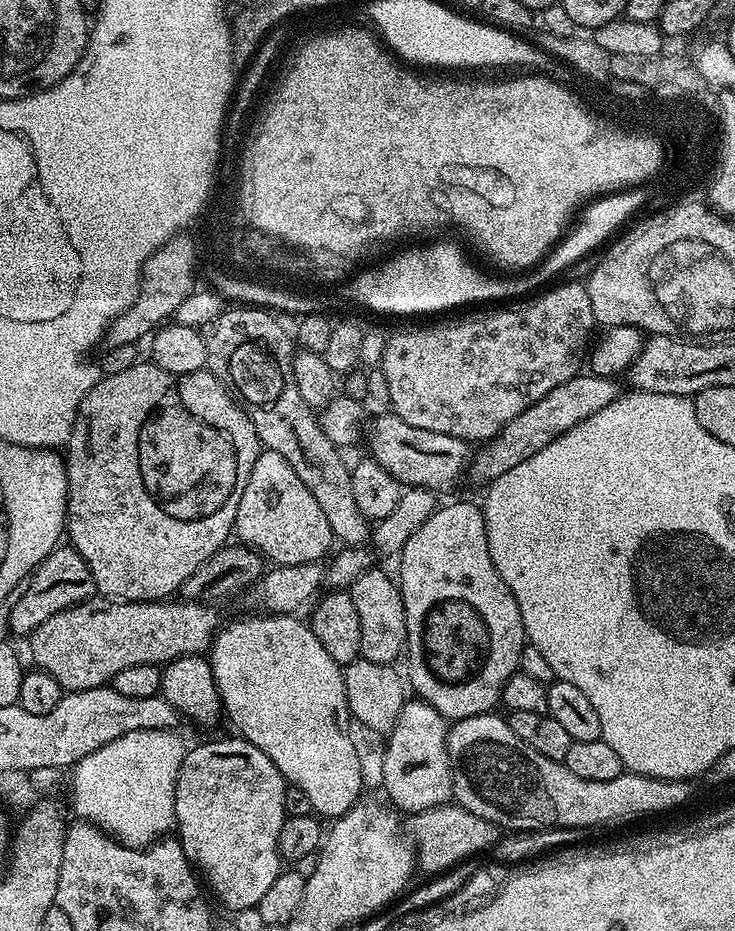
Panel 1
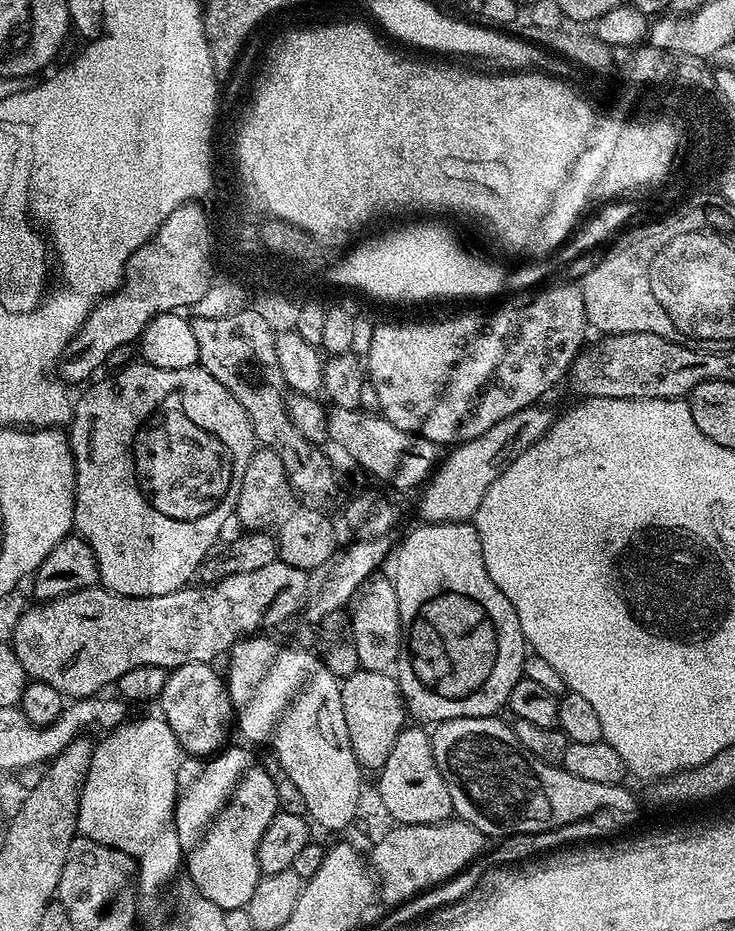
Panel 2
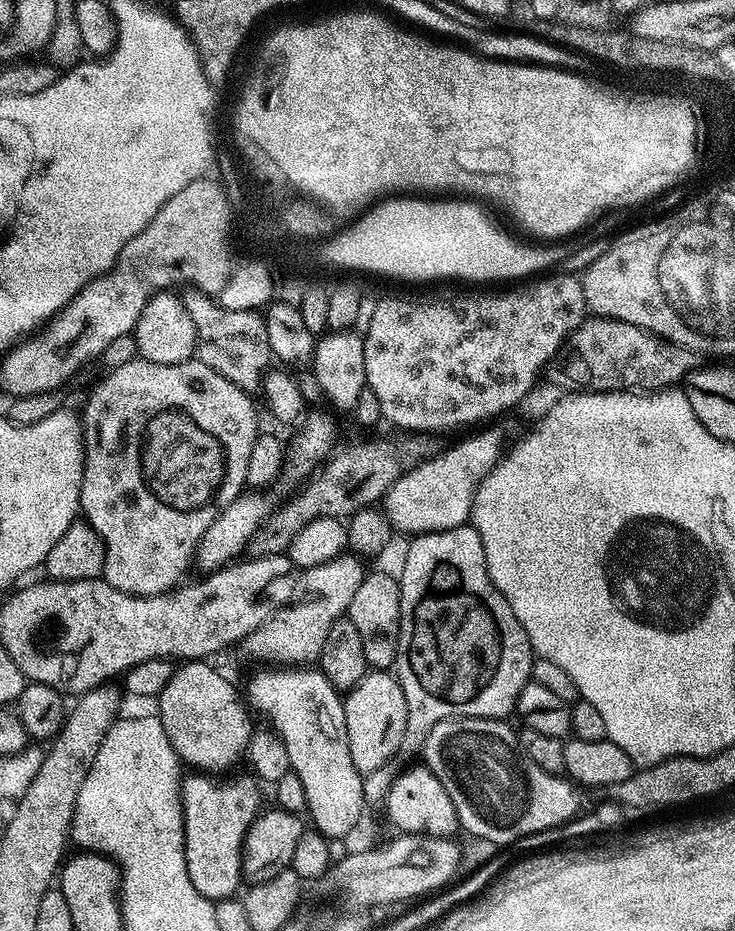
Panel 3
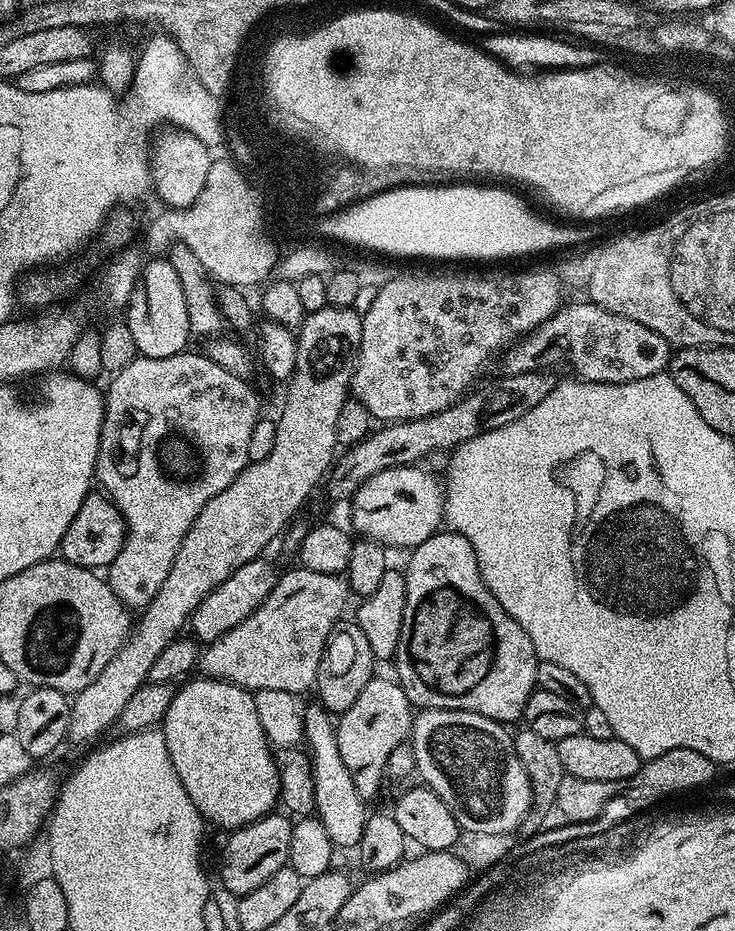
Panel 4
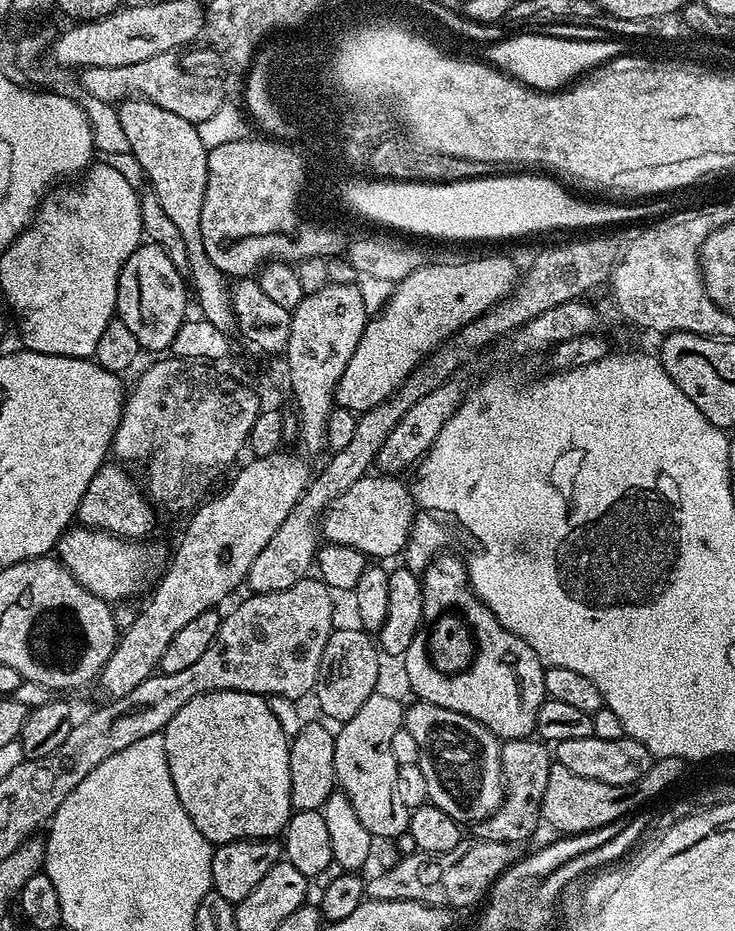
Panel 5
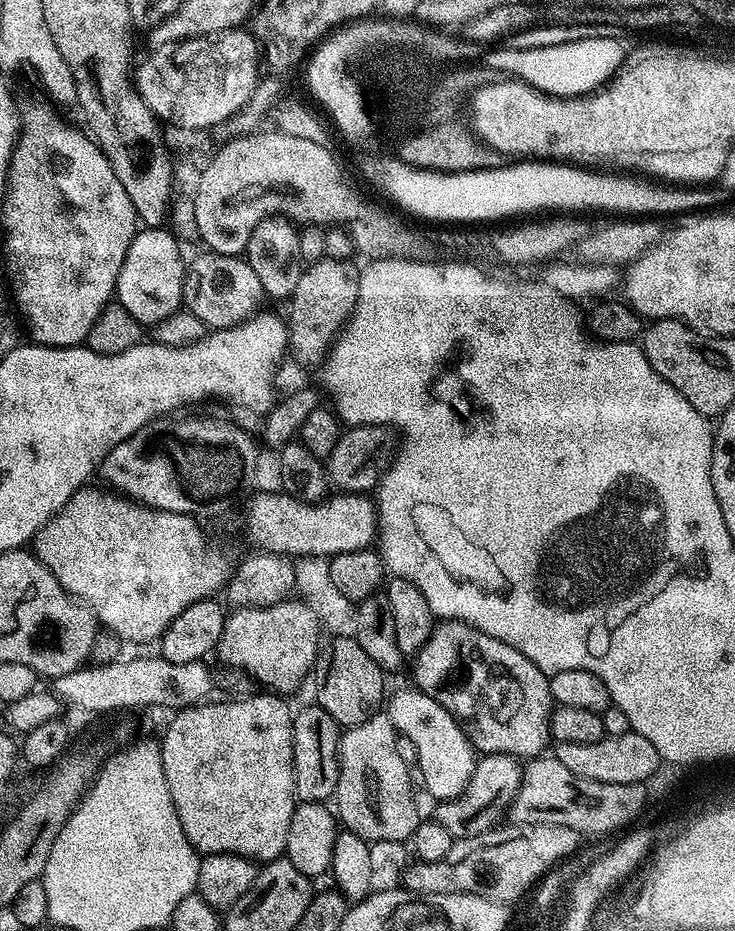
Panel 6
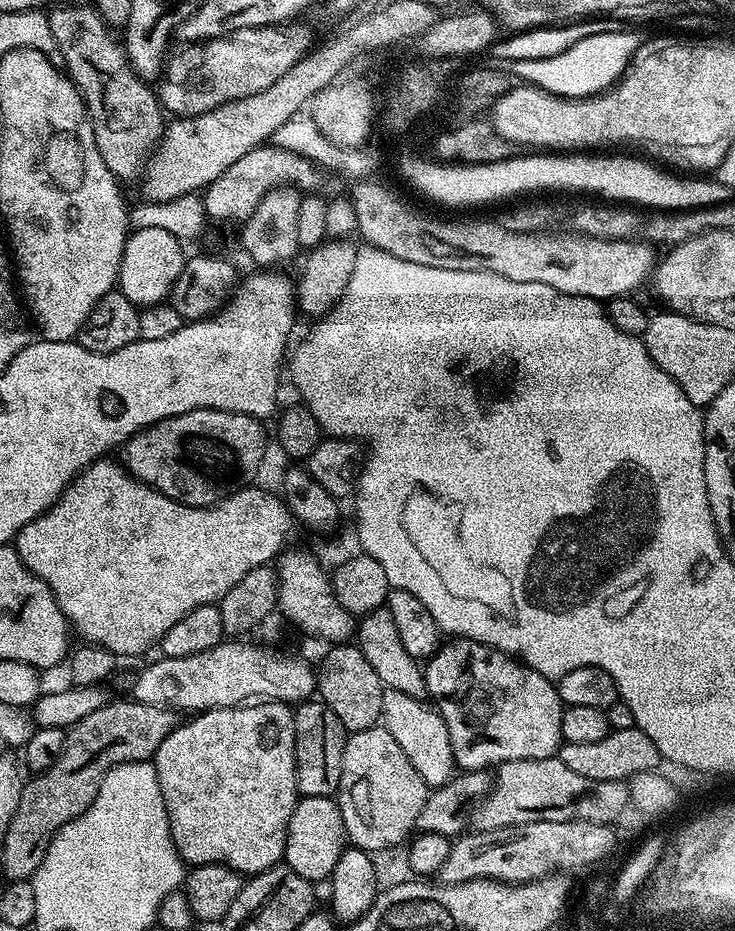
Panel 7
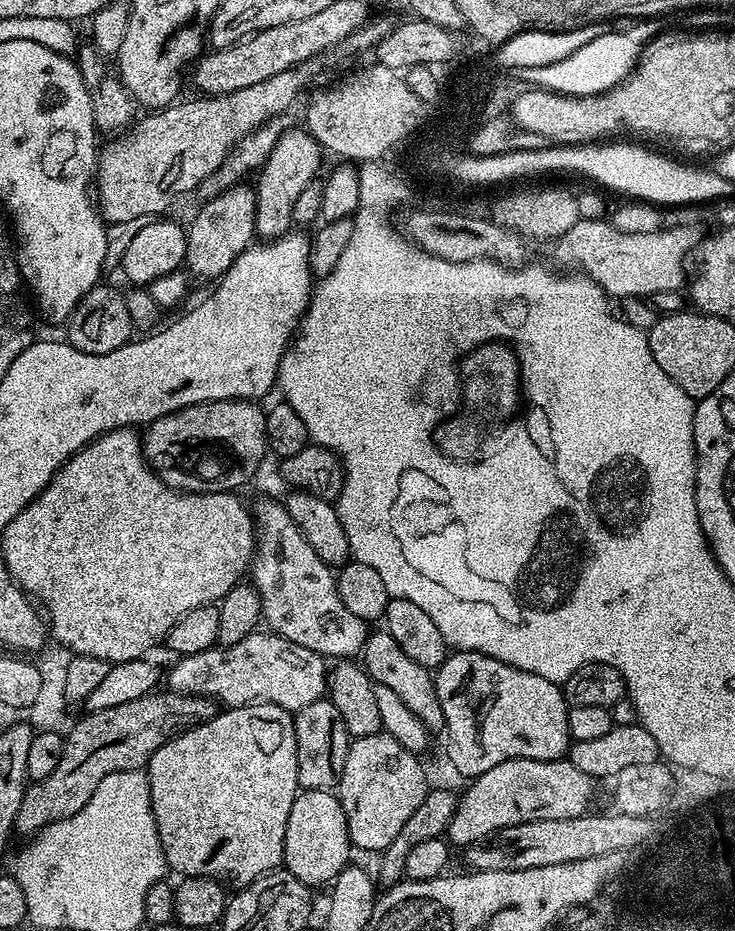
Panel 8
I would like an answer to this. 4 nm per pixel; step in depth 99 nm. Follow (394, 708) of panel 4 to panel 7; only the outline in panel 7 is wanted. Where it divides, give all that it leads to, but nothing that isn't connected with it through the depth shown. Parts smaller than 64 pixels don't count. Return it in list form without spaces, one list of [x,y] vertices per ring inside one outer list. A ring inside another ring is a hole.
[[[367,728],[353,732],[345,739],[338,803],[347,839],[355,847],[373,854],[383,848],[403,845],[417,831],[418,814],[422,814],[422,806],[426,806],[429,791],[428,783],[418,774],[418,770],[414,770],[414,766],[410,766],[410,758],[402,754],[402,746],[394,742],[394,734],[390,734],[387,728]]]

